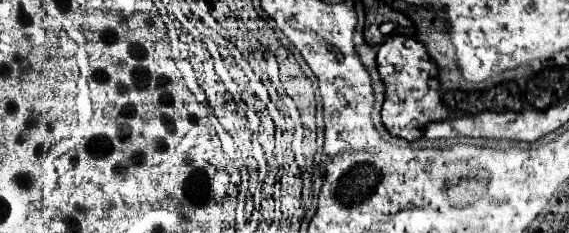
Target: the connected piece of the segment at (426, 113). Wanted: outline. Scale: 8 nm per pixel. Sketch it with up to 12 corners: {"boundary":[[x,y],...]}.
{"boundary":[[389,35],[381,119],[415,141],[449,115],[423,43]]}

